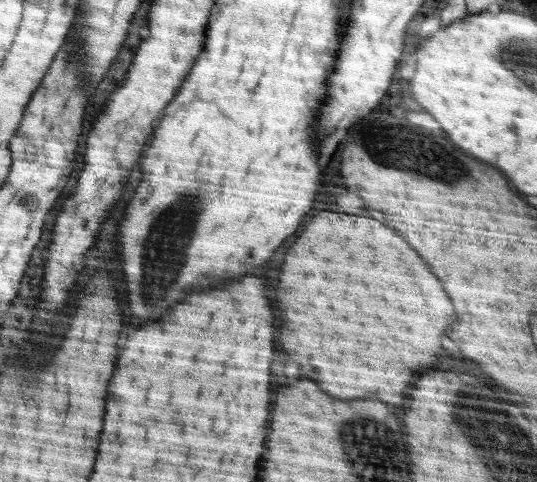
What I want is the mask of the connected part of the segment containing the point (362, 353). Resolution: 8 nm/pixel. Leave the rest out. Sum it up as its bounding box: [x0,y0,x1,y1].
[273,213,457,405]

